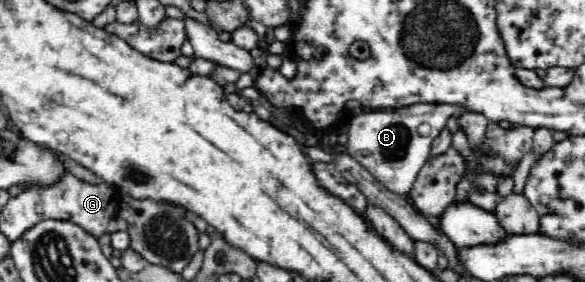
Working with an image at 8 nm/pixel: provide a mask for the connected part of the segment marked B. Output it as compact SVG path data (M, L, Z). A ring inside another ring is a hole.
M415 103L394 112L359 112L349 122L348 154L386 188L401 196L408 196L417 173L430 158L433 141L446 130L449 119L463 111L467 110L461 104Z

